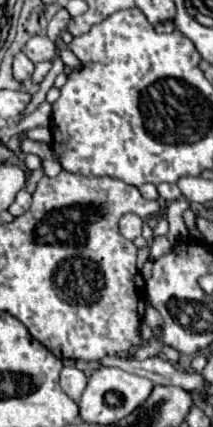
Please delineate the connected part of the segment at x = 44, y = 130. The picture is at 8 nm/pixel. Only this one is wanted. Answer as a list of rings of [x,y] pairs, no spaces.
[[[35,127],[35,129],[29,129],[29,131],[27,131],[27,137],[29,137],[31,141],[43,141],[43,143],[51,143],[51,141],[53,141],[49,127]]]

